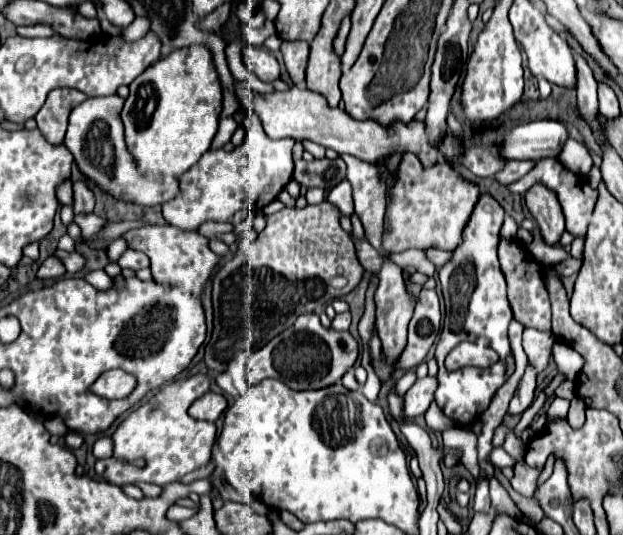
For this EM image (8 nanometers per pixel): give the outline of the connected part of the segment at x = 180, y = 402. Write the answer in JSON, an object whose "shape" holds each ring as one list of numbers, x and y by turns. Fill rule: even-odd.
{"shape":[[197,373,187,379,177,379,157,391,147,403,133,409,115,429,113,443,115,453,111,459,97,460,95,472,115,485,128,483,153,483,169,485,179,481,183,475,205,467,211,461,211,449,215,445,215,425,193,419,187,409,195,399,205,395,211,387,211,379],[143,459,143,467,135,467,133,461]]}

